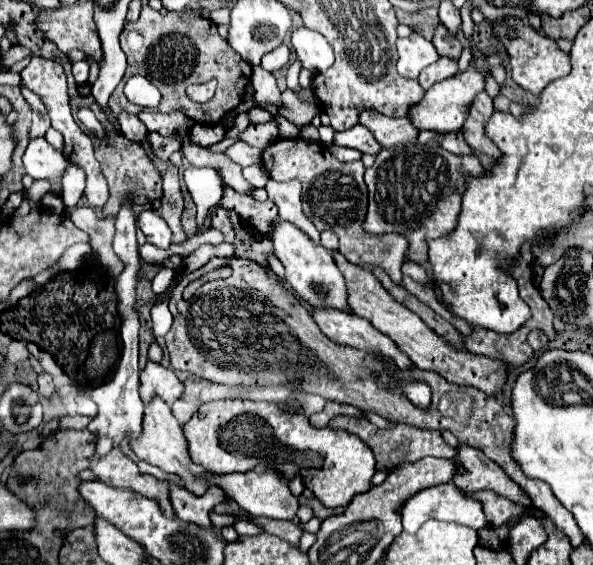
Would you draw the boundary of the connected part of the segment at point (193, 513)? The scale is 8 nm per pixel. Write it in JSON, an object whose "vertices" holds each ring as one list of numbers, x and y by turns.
{"vertices":[[168,482,168,492,170,492,172,508,178,518,190,520,204,528,212,528,216,534,220,534,220,530,214,528,208,518,208,512,222,500,222,492,218,492,218,488,208,490,204,496,194,496,186,488,182,488,174,482]]}

